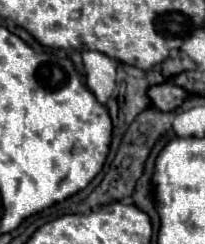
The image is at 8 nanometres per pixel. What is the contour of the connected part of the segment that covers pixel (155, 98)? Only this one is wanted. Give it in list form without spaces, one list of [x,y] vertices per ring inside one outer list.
[[[171,81],[167,83],[161,83],[161,85],[155,85],[147,91],[153,107],[157,107],[159,111],[175,111],[183,105],[183,101],[189,97],[187,91]]]

